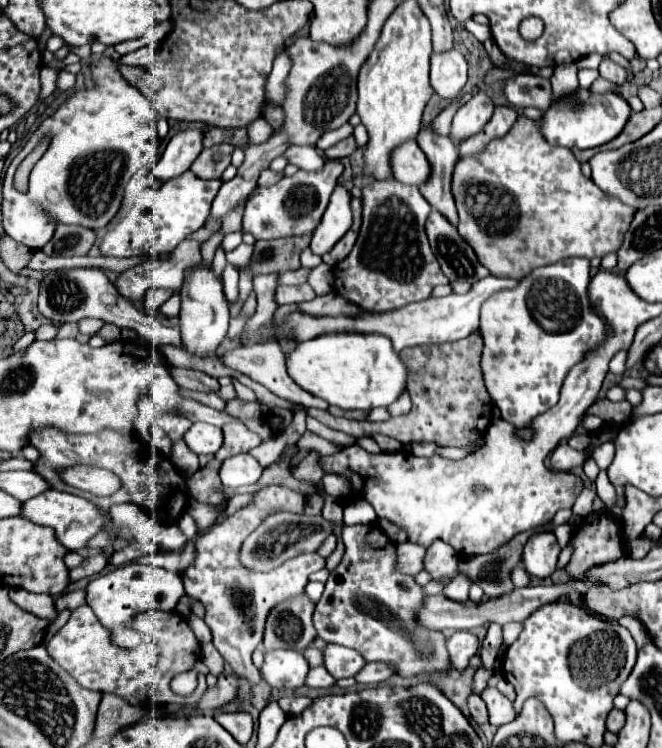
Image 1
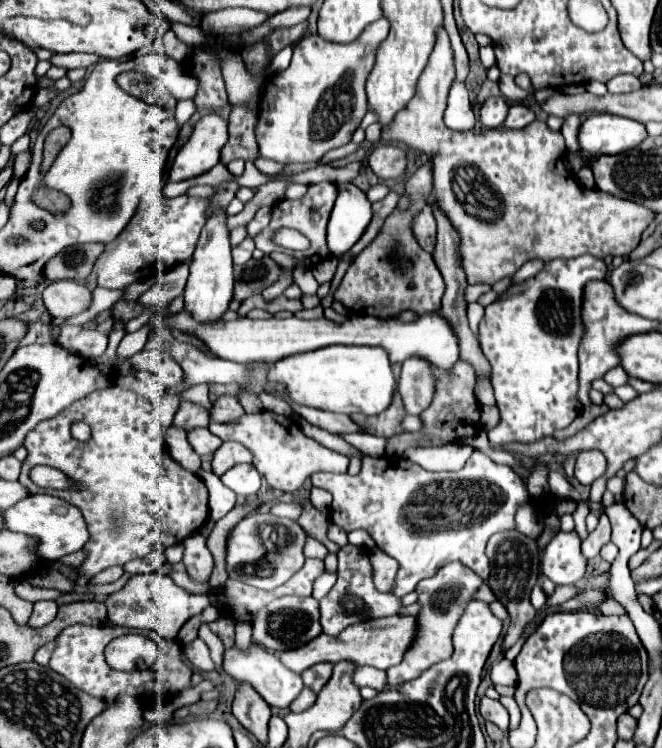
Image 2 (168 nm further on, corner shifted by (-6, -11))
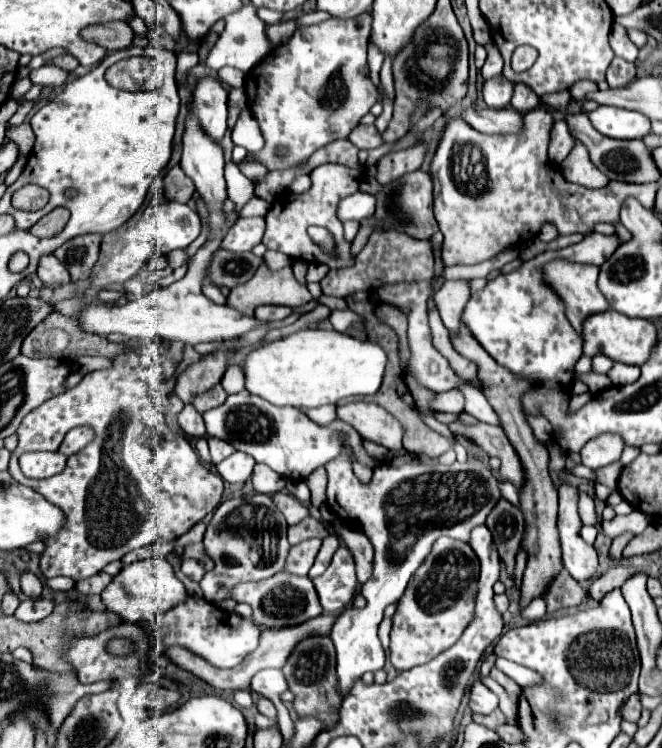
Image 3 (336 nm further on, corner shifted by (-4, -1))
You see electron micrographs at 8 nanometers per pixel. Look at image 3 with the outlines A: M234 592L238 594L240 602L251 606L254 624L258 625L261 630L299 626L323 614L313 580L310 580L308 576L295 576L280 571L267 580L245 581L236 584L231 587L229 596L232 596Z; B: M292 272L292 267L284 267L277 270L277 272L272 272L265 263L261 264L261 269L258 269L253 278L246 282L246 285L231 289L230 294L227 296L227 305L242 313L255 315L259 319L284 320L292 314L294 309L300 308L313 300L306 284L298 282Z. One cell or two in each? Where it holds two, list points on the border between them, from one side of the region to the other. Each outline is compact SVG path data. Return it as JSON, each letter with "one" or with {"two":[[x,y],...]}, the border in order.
{"A":"one","B":{"two":[[293,309],[287,304],[261,304],[253,311],[253,314]]}}

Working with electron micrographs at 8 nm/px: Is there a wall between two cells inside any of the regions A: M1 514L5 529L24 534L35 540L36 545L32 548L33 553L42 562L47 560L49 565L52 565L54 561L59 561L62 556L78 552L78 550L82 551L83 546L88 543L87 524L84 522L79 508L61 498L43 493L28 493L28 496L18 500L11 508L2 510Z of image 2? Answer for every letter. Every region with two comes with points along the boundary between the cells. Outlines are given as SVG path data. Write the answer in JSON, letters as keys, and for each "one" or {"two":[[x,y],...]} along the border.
{"A":"one"}

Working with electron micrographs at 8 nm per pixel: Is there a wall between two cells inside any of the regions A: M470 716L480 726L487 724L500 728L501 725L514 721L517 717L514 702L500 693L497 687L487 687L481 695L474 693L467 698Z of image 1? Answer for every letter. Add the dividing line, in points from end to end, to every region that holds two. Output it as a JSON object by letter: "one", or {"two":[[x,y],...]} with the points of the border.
{"A":{"two":[[480,695],[486,705],[489,723]]}}

